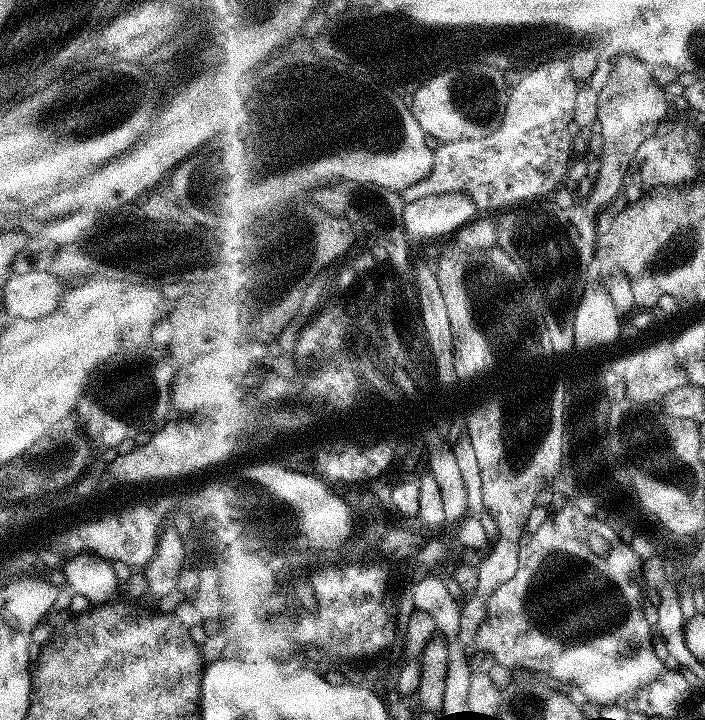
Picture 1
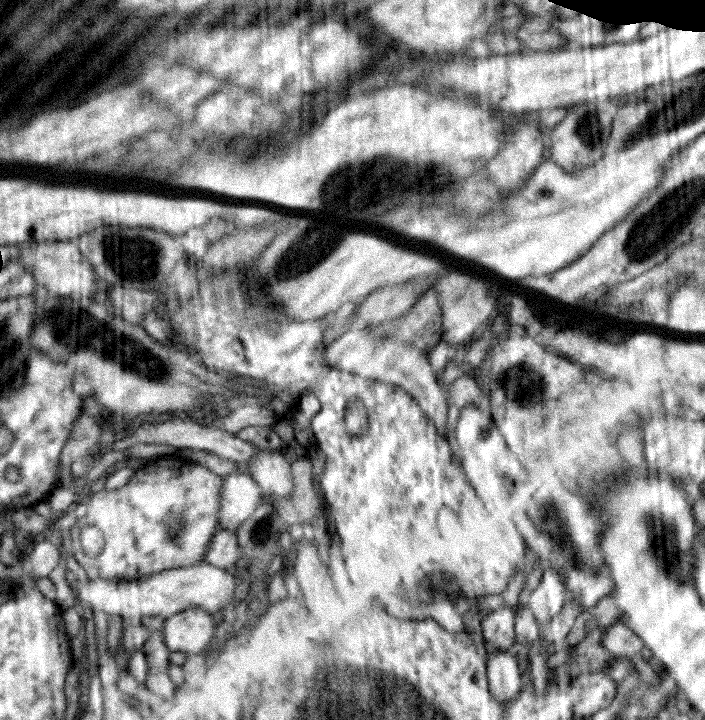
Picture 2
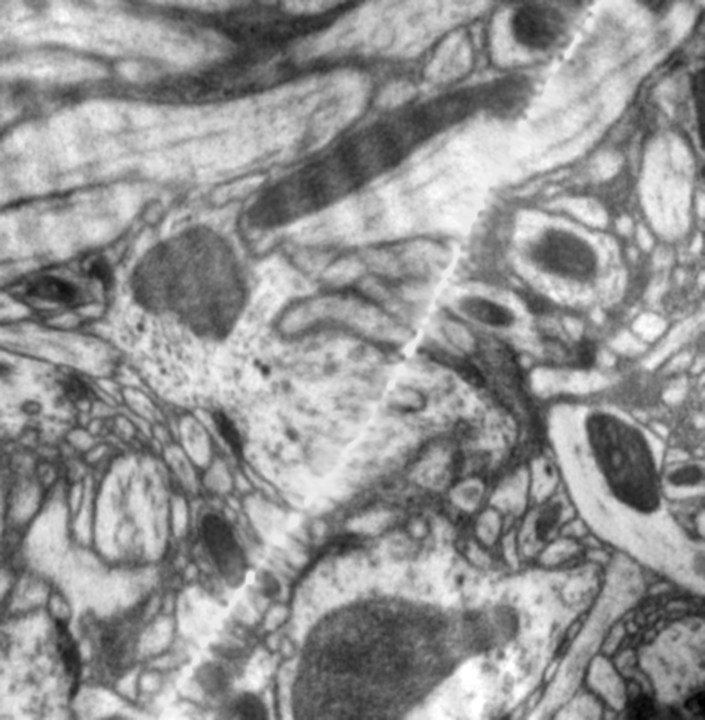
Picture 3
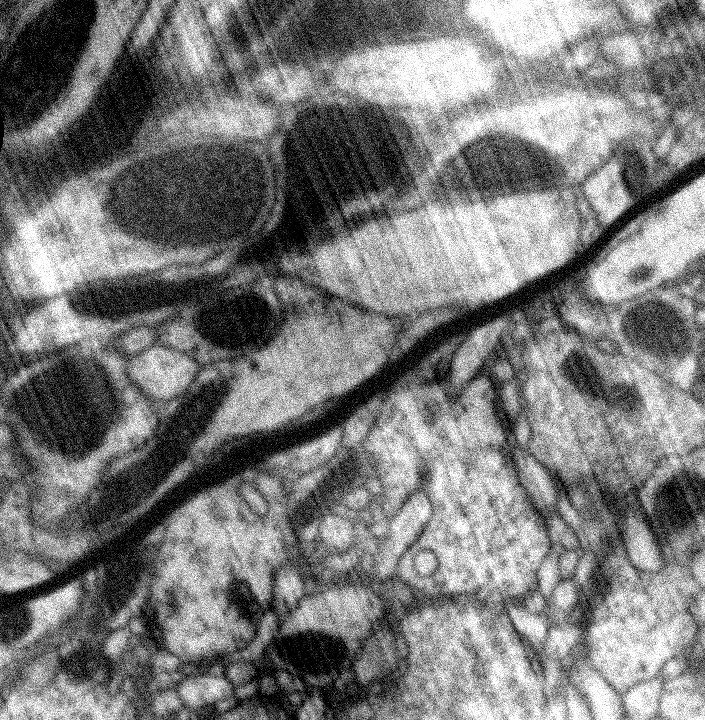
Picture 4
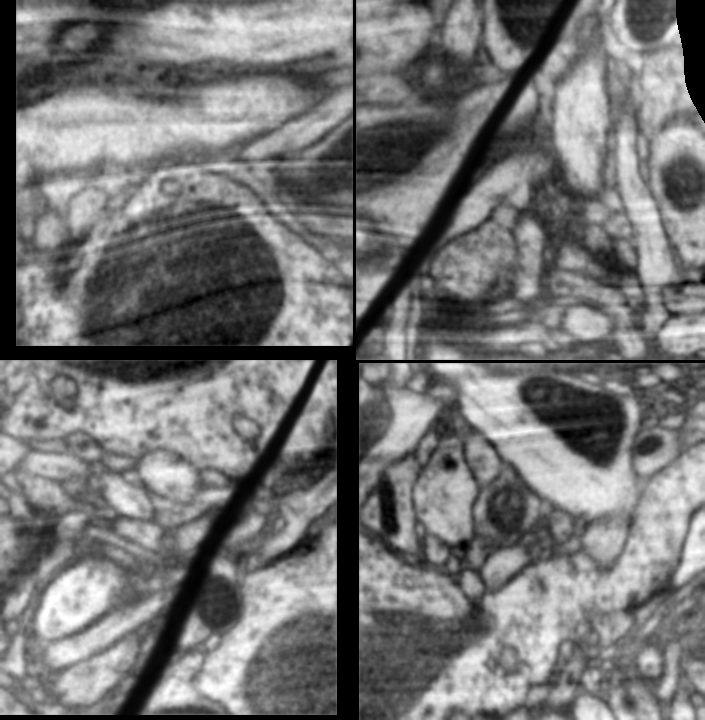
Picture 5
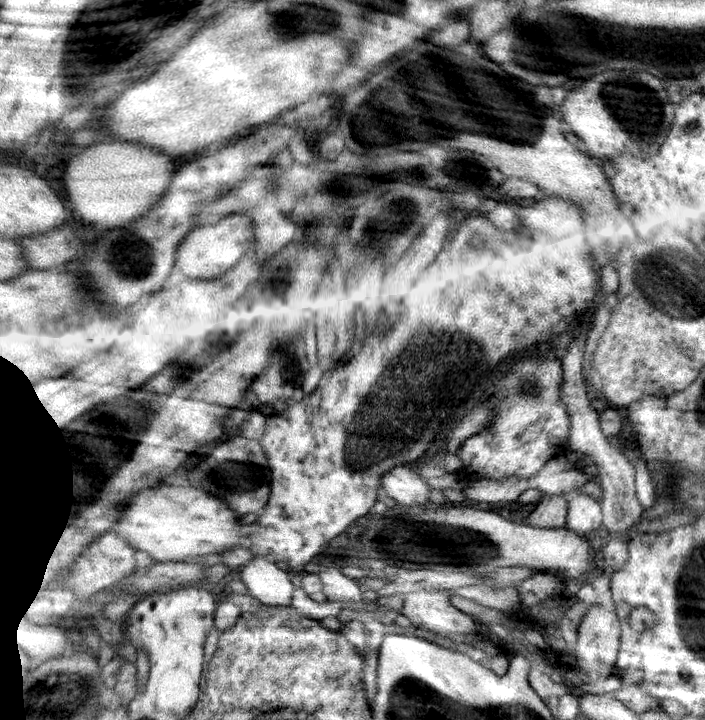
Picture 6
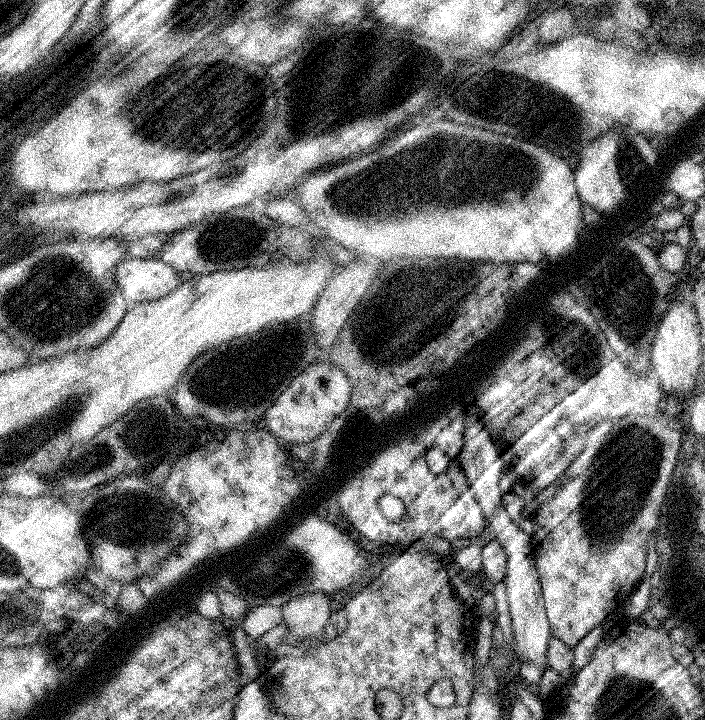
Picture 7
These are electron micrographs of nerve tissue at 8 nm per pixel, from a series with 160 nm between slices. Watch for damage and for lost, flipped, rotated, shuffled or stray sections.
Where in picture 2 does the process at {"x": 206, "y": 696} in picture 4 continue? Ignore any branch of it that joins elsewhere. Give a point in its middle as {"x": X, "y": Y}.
{"x": 191, "y": 631}

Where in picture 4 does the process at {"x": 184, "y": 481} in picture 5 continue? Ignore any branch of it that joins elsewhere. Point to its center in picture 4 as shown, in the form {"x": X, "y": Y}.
{"x": 338, "y": 533}

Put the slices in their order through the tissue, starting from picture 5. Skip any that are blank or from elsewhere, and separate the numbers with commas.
5, 3, 2, 4, 7, 1, 6

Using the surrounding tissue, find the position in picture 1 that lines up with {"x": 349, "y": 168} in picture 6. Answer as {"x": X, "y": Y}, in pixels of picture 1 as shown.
{"x": 207, "y": 234}

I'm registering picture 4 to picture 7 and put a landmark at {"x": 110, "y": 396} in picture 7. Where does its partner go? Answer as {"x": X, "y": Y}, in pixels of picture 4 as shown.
{"x": 154, "y": 489}

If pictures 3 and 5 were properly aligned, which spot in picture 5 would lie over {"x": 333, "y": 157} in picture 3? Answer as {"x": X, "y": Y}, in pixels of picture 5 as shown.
{"x": 332, "y": 147}

